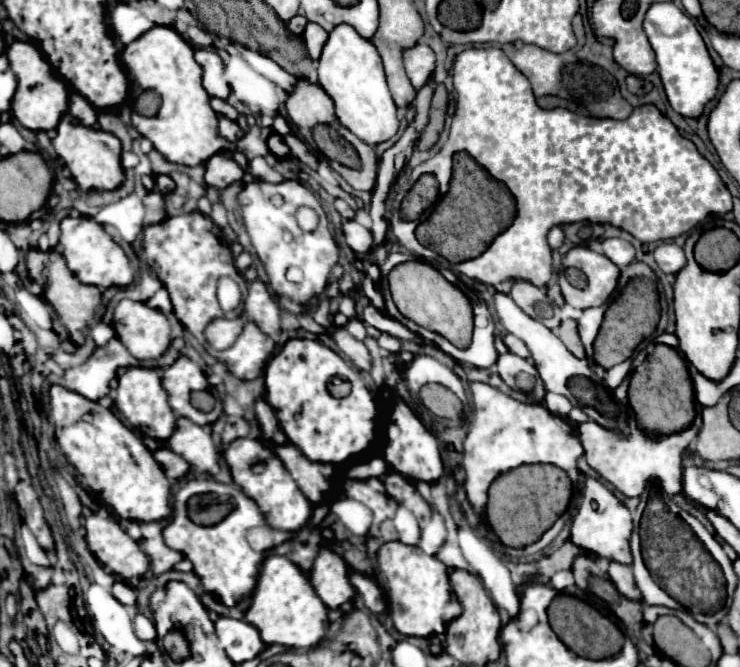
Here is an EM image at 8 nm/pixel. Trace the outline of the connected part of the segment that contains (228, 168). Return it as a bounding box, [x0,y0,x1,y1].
[204,154,244,190]

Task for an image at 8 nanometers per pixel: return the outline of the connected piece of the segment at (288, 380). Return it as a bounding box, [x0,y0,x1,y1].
[264,338,376,464]

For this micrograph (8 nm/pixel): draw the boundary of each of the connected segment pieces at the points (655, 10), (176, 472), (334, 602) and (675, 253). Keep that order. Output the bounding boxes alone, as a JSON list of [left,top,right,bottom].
[[644,2,720,118],[154,446,190,480],[310,550,354,608],[654,242,686,274]]

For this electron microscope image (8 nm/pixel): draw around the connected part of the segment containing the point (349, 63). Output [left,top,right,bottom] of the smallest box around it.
[316,24,398,146]

